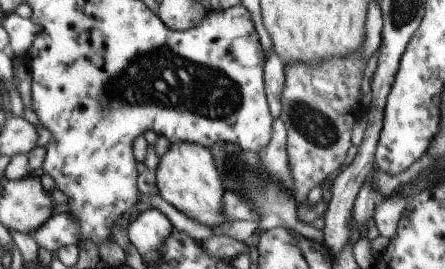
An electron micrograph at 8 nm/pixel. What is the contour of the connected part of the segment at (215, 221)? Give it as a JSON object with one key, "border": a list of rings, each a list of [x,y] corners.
{"border":[[[173,143],[160,158],[156,168],[158,193],[189,219],[209,227],[223,227],[226,221],[225,194],[222,174],[218,172],[212,152],[201,144]]]}

